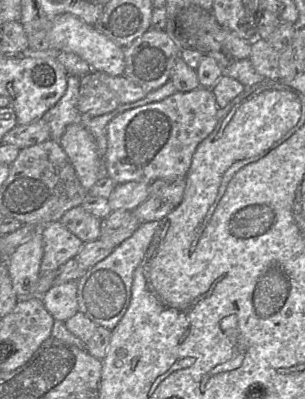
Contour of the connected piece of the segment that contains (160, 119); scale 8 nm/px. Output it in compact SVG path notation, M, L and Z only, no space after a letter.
M201 86L190 92L176 91L161 101L127 110L107 126L107 175L117 185L185 179L197 147L217 124L218 106L213 92Z

